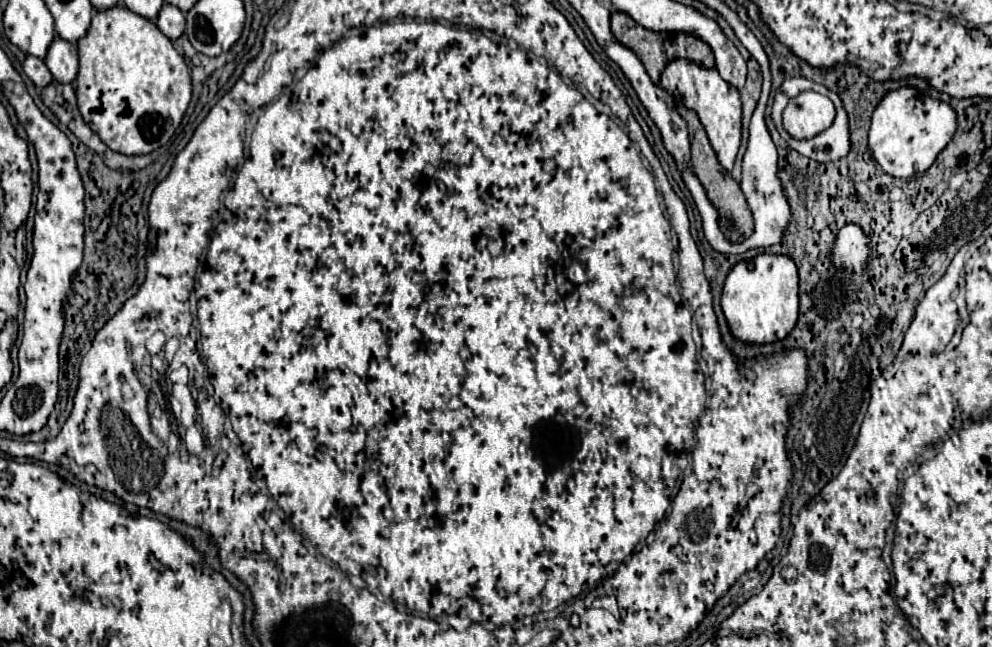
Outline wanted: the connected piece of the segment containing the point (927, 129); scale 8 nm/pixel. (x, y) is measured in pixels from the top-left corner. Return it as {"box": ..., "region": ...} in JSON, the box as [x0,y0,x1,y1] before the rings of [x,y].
{"box":[869,86,957,178],"region":[[[911,86],[889,90],[873,110],[869,128],[869,148],[879,168],[895,178],[917,178],[947,146],[957,130],[957,114],[949,102],[917,94]]]}

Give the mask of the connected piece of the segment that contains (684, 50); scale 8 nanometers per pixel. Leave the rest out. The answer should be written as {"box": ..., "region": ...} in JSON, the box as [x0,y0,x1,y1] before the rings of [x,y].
{"box":[611,12,715,84],"region":[[[613,12],[611,14],[611,30],[613,30],[613,36],[625,44],[627,48],[631,48],[643,62],[645,70],[649,72],[651,80],[657,84],[659,82],[659,76],[661,76],[661,70],[665,68],[665,64],[673,58],[687,58],[687,60],[693,60],[705,68],[713,68],[715,66],[715,58],[713,58],[713,52],[711,48],[699,40],[697,36],[693,34],[687,34],[687,32],[677,32],[677,34],[669,34],[669,32],[653,32],[653,30],[647,30],[643,28],[641,24],[637,24],[629,14],[625,12]]]}

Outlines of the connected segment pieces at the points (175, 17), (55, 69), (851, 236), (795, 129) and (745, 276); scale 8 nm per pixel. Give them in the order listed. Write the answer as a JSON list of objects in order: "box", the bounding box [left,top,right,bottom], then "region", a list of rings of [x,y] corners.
[{"box":[157,2,185,40],"region":[[[165,2],[157,14],[157,26],[167,38],[177,40],[185,30],[185,16],[177,6]]]},{"box":[45,36,79,84],"region":[[[59,36],[53,38],[47,56],[45,56],[45,64],[51,70],[53,78],[67,84],[73,82],[79,70],[79,56],[77,56],[77,46],[73,42],[67,42]]]},{"box":[831,222,871,274],"region":[[[847,222],[839,232],[831,248],[831,262],[849,274],[863,272],[871,256],[871,238],[859,224]]]},{"box":[783,92,835,138],"region":[[[801,92],[783,112],[783,124],[795,138],[811,138],[815,132],[823,132],[833,118],[835,106],[827,96],[817,92]]]},{"box":[721,254,799,344],"region":[[[759,254],[749,262],[737,262],[723,286],[721,306],[735,338],[753,344],[783,340],[799,314],[799,274],[793,258],[783,254]]]}]

